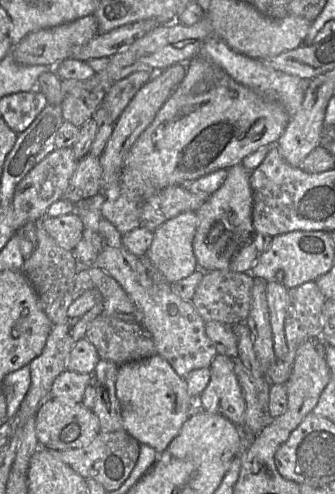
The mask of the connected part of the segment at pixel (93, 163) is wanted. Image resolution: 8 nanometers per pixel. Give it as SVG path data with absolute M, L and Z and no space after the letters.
M85 155L78 162L62 198L75 204L83 199L97 197L101 193L102 174L100 157Z

